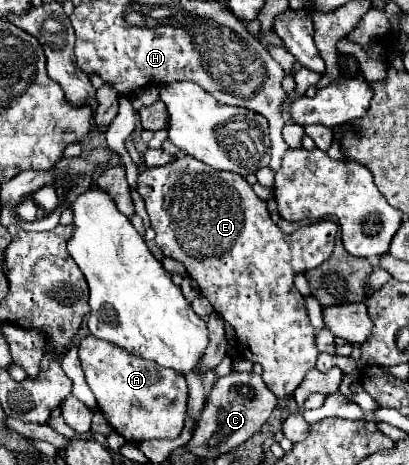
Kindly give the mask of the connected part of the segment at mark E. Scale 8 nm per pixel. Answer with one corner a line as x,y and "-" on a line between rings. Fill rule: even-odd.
190,156
176,158
172,164
160,168
146,168
138,176
138,192
146,202
158,248
164,256
186,266
190,278
200,286
200,294
212,304
214,312
234,328
242,356
262,364
262,380
266,386
278,398
290,396
300,386
306,372
314,368
318,356
314,328
308,320
304,298
294,286
294,276
318,268
330,258
338,226
332,220
320,220
288,236
272,222
266,202
254,194
252,186
242,176
206,168
206,164

